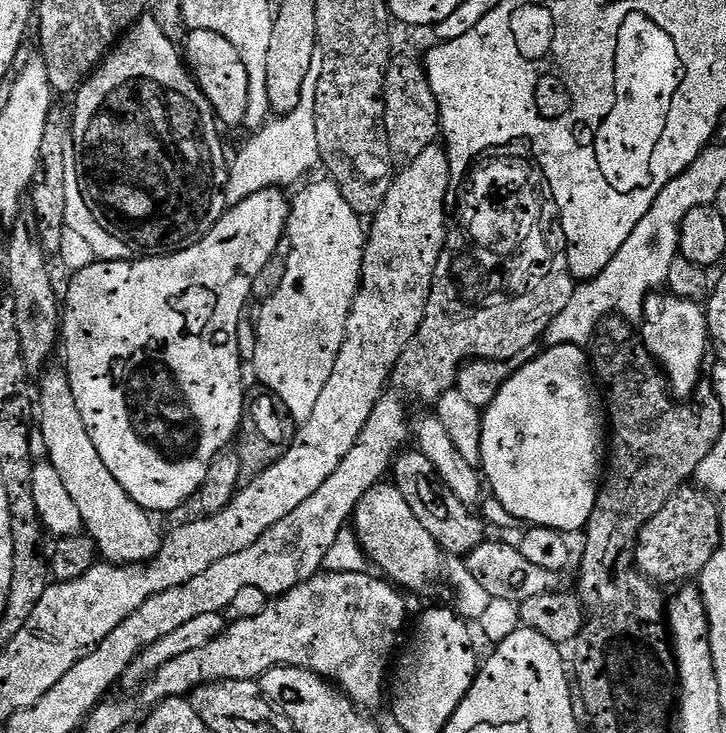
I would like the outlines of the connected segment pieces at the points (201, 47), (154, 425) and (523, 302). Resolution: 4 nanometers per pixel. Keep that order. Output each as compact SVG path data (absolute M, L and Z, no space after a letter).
M193 28L187 33L182 52L186 57L187 67L215 110L219 123L224 126L229 124L232 128L238 127L247 118L248 103L252 100L252 80L248 77L249 65L246 63L245 53L235 48L222 34L201 28Z
M279 187L267 188L251 194L237 205L229 207L224 216L194 246L171 256L149 255L147 258L131 260L96 260L80 272L72 272L72 281L68 284L68 293L62 296L62 356L68 359L66 371L68 381L74 390L74 400L78 402L78 414L86 422L86 434L94 442L106 470L118 478L118 486L138 502L138 506L149 514L172 512L180 508L188 499L200 491L202 482L206 482L206 470L216 455L229 447L237 439L240 424L244 420L246 395L244 396L244 372L240 351L238 350L238 326L242 319L244 307L248 304L248 295L252 292L252 283L260 276L260 271L272 260L272 255L279 250L286 236L288 217L290 215L289 197L284 197Z
M448 250L441 252L432 275L425 317L397 362L390 381L392 388L431 402L439 401L445 392L455 389L456 373L469 360L509 360L532 350L550 322L554 322L554 318L558 318L558 314L562 314L562 309L570 303L577 286L571 272L557 271L538 286L533 286L530 294L520 294L518 298L508 300L508 304L497 302L494 306L486 306L481 303L477 308L471 308L456 300L453 268L453 253Z

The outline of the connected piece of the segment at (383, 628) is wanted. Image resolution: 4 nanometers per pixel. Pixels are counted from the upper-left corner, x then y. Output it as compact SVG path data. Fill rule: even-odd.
M371 571L367 572L325 572L311 576L306 582L302 582L298 586L294 586L294 590L290 590L284 596L277 596L266 606L266 610L262 610L262 614L254 614L254 618L242 618L241 620L233 619L231 623L225 627L222 634L218 634L218 638L214 638L214 642L206 642L206 646L201 646L198 650L189 650L187 654L181 654L179 658L166 662L166 666L162 666L152 676L144 681L139 689L138 695L140 700L147 706L155 706L161 704L164 700L169 700L175 696L187 697L195 688L210 682L222 682L223 680L255 680L259 681L262 674L266 674L271 668L308 668L314 674L323 676L325 680L336 685L344 695L349 696L352 703L361 710L372 710L368 708L376 708L380 703L386 700L386 677L390 672L390 665L393 663L394 657L397 655L398 649L401 647L400 635L404 632L404 623L408 620L408 604L399 596L397 585L389 582L387 579L381 578L379 575L372 576Z

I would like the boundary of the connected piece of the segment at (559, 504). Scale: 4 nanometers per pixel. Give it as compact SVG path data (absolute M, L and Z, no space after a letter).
M563 344L562 346L554 346L553 348L545 347L541 356L533 355L527 364L524 364L516 373L508 379L502 386L502 390L498 390L498 394L494 398L494 402L490 402L488 408L482 412L482 458L479 467L482 469L483 479L490 487L491 495L498 498L498 502L502 502L502 506L506 506L509 517L513 521L525 520L525 525L535 526L537 528L552 528L556 532L563 534L571 534L579 530L587 529L588 519L596 505L596 496L600 493L602 483L602 473L606 468L606 441L610 436L610 428L606 423L606 404L596 393L598 389L597 381L594 379L593 369L590 367L590 356L581 345Z

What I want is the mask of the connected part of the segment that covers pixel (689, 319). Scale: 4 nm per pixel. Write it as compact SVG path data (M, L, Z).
M669 292L652 293L644 303L644 319L639 325L638 336L662 369L671 395L677 401L687 401L701 387L704 355L710 352L705 309L695 300L678 298Z

